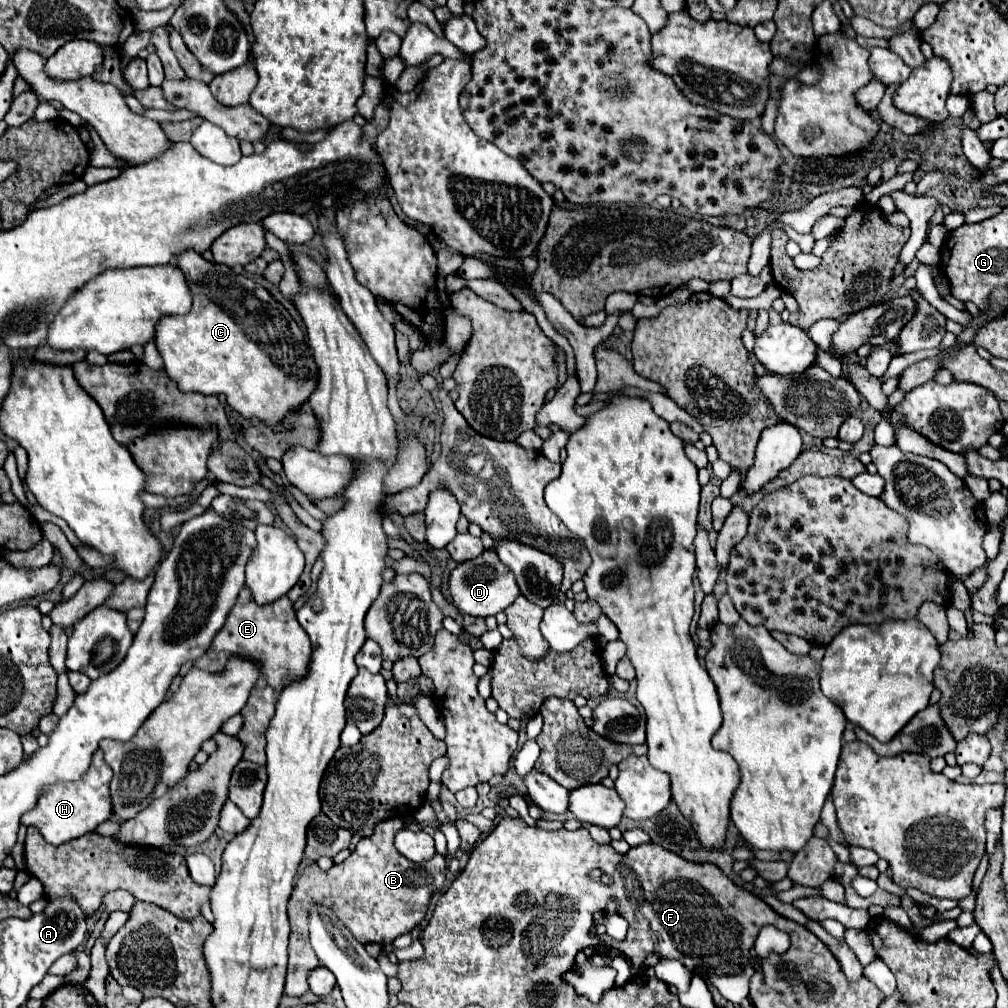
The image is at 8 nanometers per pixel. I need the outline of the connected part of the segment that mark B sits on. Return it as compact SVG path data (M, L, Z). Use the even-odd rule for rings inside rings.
M388 818L376 824L374 834L362 838L356 850L342 862L334 864L328 872L320 870L316 864L310 864L288 902L288 918L290 918L290 944L288 944L288 976L284 992L288 996L302 996L308 992L308 974L318 966L316 954L308 944L308 902L322 902L334 908L336 916L344 920L348 930L360 944L376 942L380 946L390 946L400 934L412 932L424 914L414 906L416 892L434 888L434 872L442 872L442 886L446 878L446 860L442 854L434 854L426 866L418 866L406 860L402 854L396 854L394 836L404 827L401 818Z

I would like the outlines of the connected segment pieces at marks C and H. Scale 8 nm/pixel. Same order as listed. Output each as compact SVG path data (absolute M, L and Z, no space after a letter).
M184 250L184 252L180 252L180 254L176 254L176 256L172 258L172 264L176 264L176 266L182 270L182 274L184 274L184 278L186 278L186 282L188 282L188 288L190 288L190 292L192 292L194 302L192 302L192 310L190 310L188 314L184 314L184 316L164 316L164 318L160 318L158 324L156 324L154 342L156 342L156 348L158 348L160 356L162 356L162 360L164 360L164 370L166 370L166 374L178 384L178 388L184 388L184 392L202 392L202 394L216 394L216 396L224 394L228 406L234 408L236 412L240 412L244 418L256 416L256 418L260 418L262 422L268 422L268 424L278 424L286 414L292 412L292 408L296 408L296 404L302 406L302 402L306 402L308 396L312 394L312 388L316 388L316 364L314 364L314 360L312 360L312 350L308 348L302 330L298 328L298 324L294 322L294 318L288 314L288 310L286 310L280 302L276 302L276 300L270 296L270 292L268 292L264 286L256 284L252 278L246 278L244 274L236 274L236 272L234 272L230 266L226 266L226 264L210 262L210 260L202 258L202 254L198 254L198 252L194 252L194 250Z
M96 750L96 756L92 756L92 768L88 768L88 772L76 782L52 784L52 788L44 788L36 808L24 814L22 824L36 826L42 832L44 840L54 846L80 838L88 832L94 832L98 824L106 822L114 814L112 796L110 796L110 780L112 780L112 768L104 762L104 754Z

